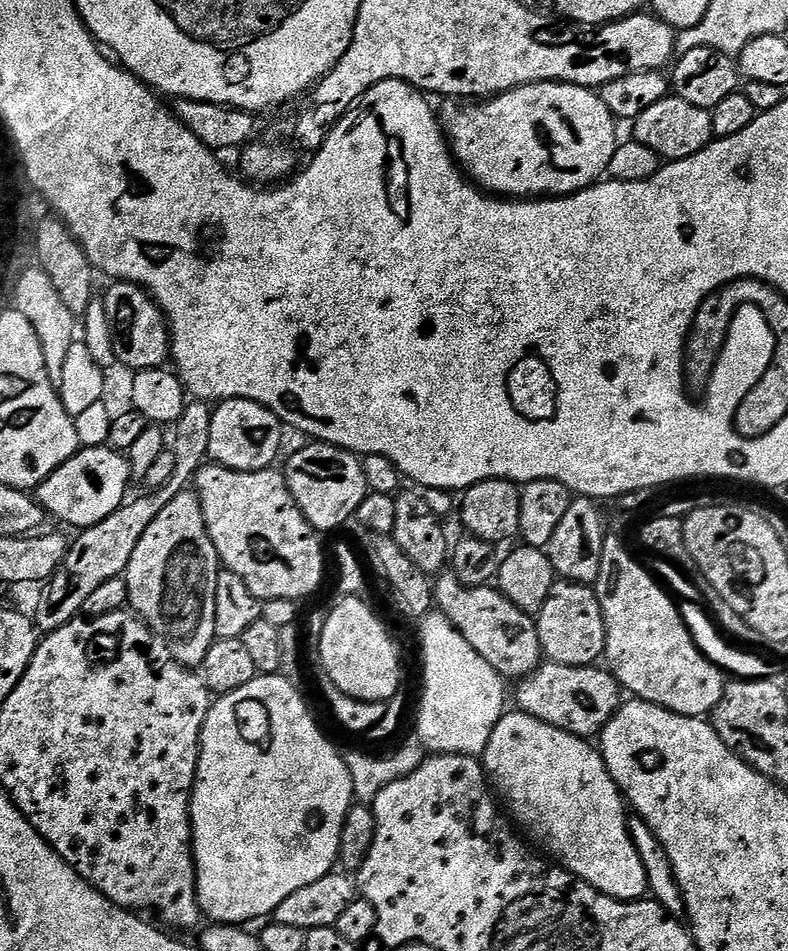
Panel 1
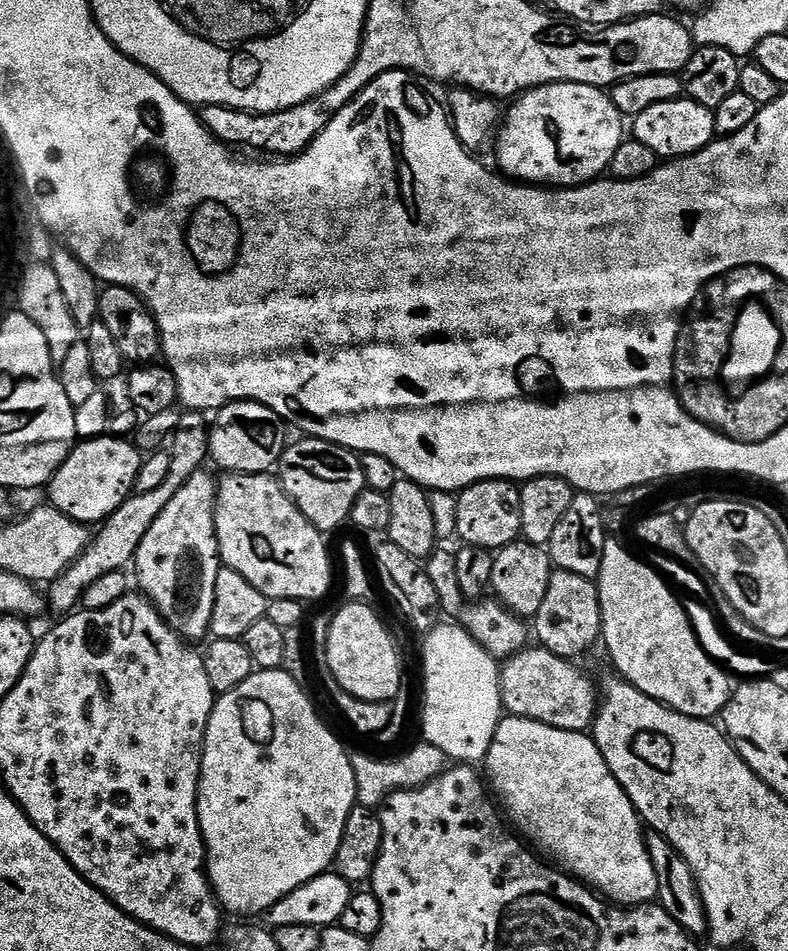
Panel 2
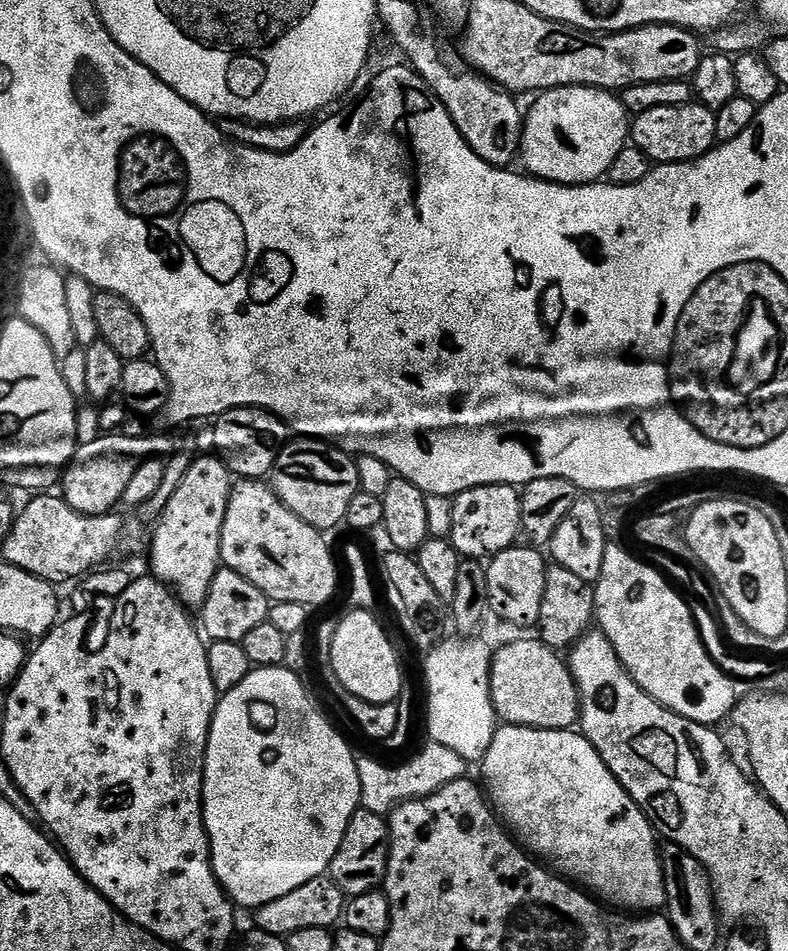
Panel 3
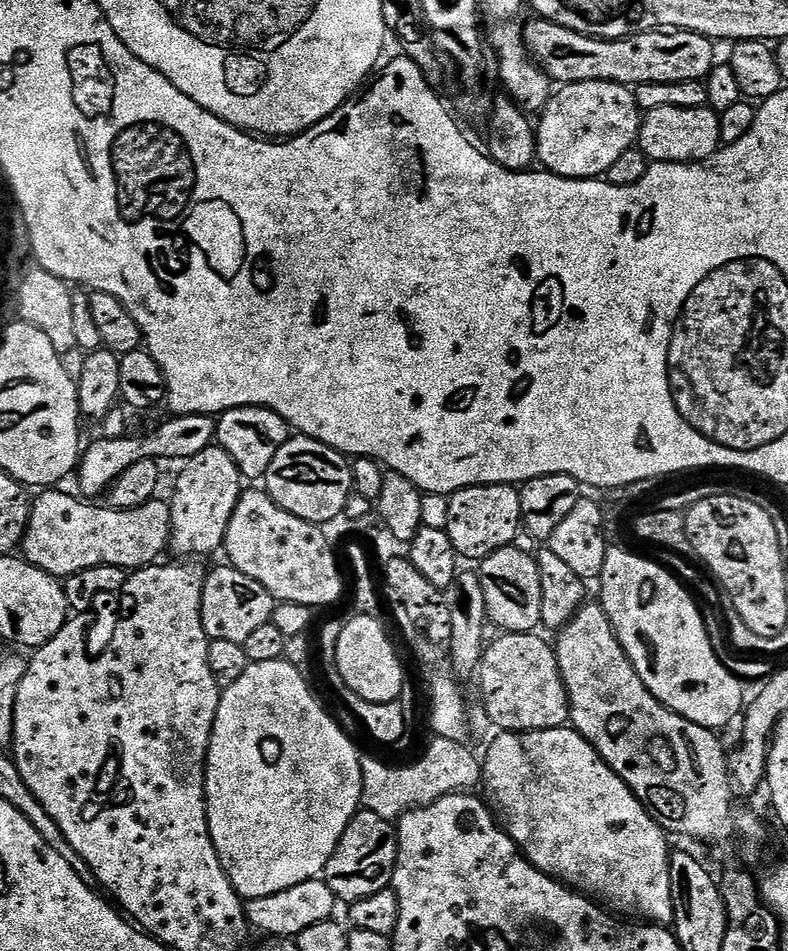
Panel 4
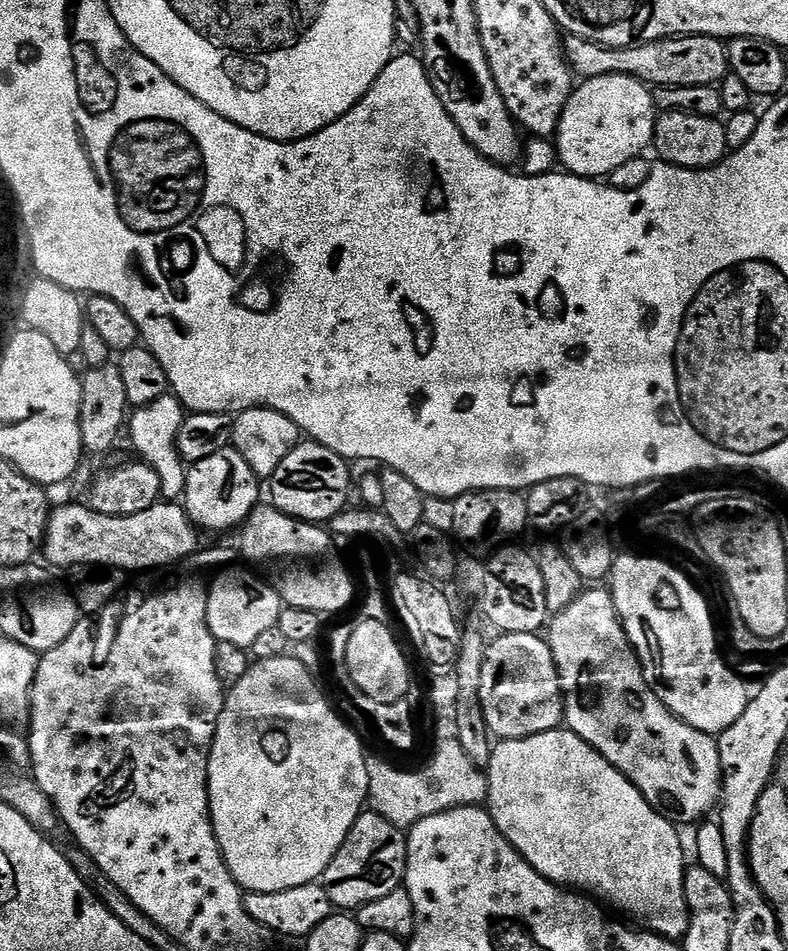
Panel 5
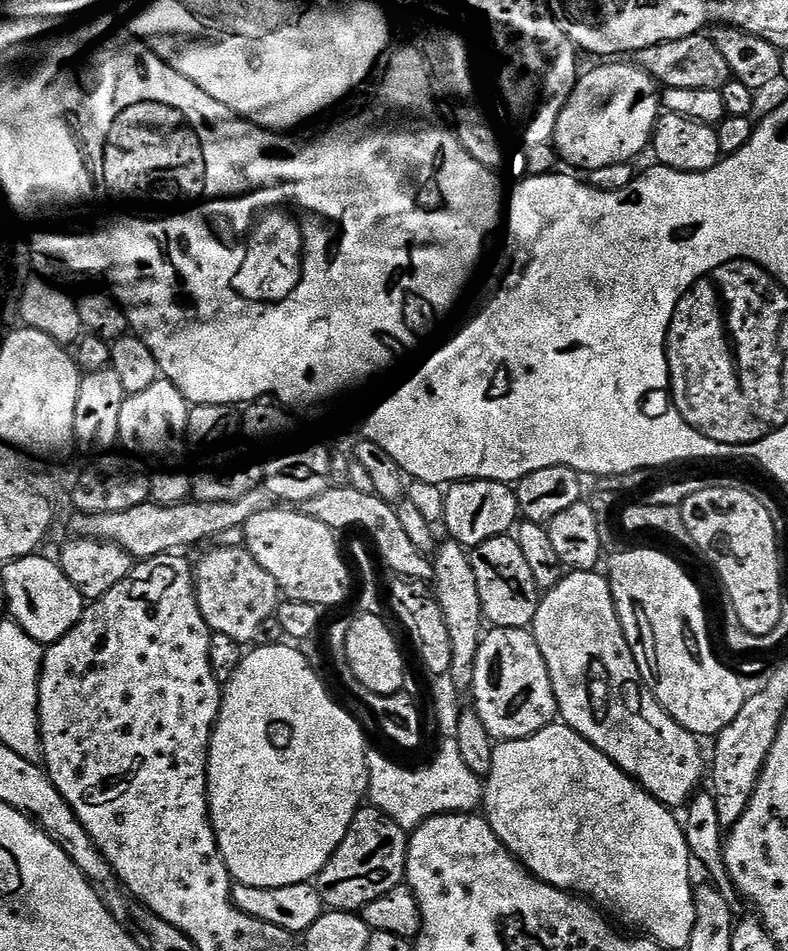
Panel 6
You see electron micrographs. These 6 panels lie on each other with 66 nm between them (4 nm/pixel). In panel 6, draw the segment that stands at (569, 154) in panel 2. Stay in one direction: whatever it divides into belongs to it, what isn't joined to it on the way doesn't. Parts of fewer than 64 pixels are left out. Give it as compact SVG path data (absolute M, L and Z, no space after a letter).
M604 62L601 68L593 72L585 71L576 84L576 96L592 96L592 116L584 120L584 125L572 136L572 148L576 151L576 160L585 164L588 170L627 164L635 161L639 152L649 151L654 137L657 135L658 125L662 120L660 114L660 88L657 77L647 68L641 68L639 63L624 64L628 62Z

